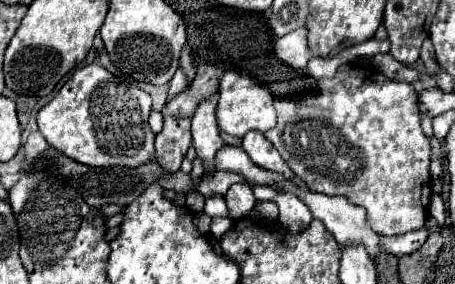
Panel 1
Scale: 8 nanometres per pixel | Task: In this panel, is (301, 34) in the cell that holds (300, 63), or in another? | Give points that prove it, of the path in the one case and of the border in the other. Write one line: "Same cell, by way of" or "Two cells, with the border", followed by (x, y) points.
Same cell, by way of (297, 49)

